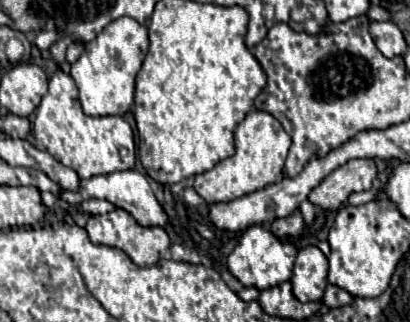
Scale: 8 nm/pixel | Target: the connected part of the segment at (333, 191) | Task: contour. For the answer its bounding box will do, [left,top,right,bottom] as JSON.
[310,159,376,211]

